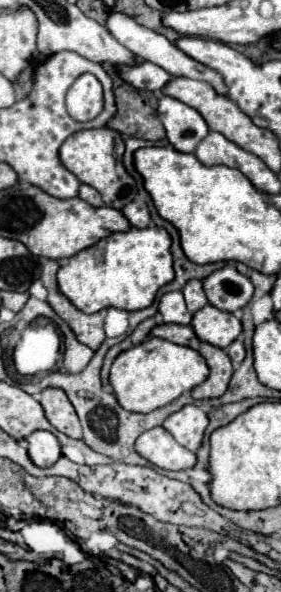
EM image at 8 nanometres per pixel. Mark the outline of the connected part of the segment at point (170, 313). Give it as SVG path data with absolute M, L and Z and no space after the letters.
M181 291L165 293L159 299L159 313L163 317L163 323L177 323L177 325L189 325L193 315L185 307L185 299L181 297Z

